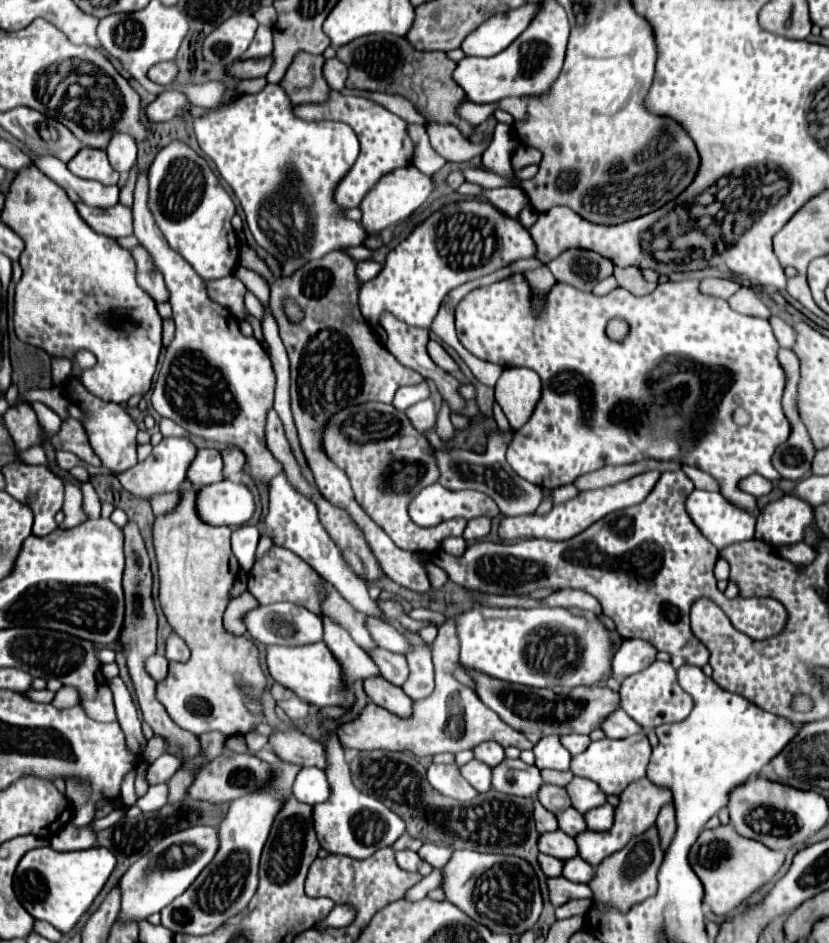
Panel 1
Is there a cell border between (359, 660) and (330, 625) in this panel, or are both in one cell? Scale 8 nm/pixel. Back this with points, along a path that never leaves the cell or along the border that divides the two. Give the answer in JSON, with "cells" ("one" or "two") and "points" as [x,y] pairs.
{"cells":"one","points":[[357,657]]}

